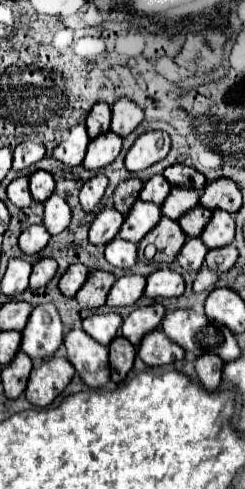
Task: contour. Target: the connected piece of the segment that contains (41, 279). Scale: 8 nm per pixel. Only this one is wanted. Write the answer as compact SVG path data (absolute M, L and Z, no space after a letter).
M41 259L33 265L33 273L31 273L31 283L29 283L29 289L31 291L37 291L41 287L45 287L53 275L57 273L57 263L53 259Z

